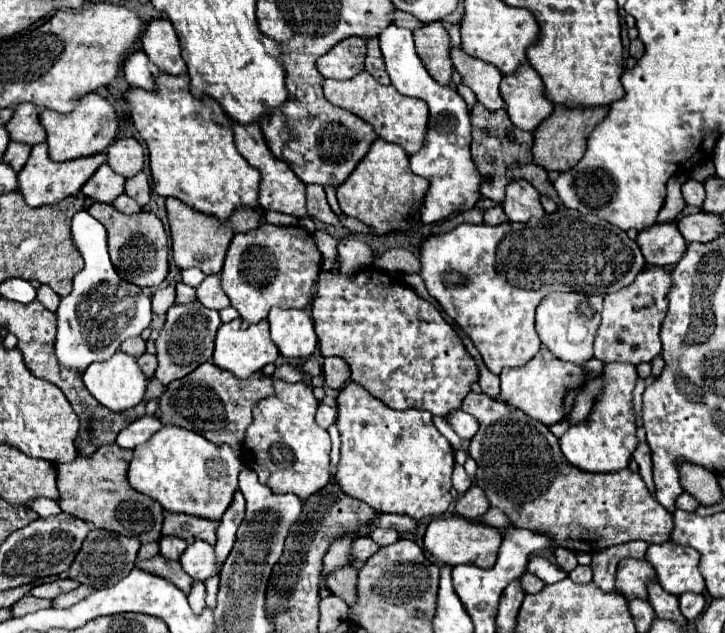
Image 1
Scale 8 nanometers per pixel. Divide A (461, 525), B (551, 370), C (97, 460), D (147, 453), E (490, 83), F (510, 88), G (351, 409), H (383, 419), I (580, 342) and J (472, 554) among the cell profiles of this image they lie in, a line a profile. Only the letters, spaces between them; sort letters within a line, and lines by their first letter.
A J
B
C
D
E
F
G H
I

